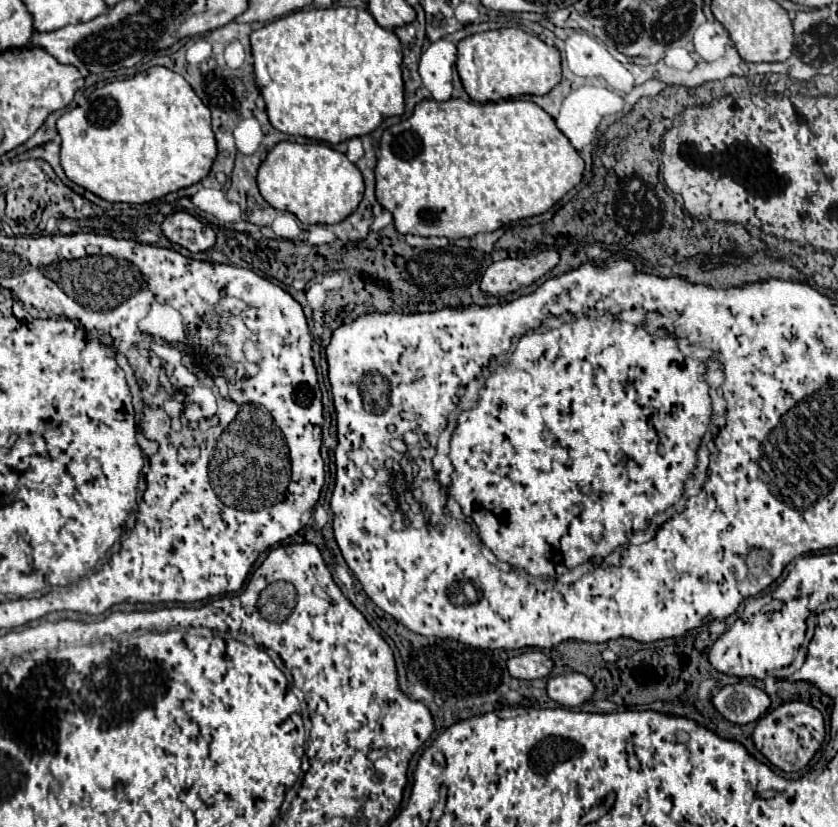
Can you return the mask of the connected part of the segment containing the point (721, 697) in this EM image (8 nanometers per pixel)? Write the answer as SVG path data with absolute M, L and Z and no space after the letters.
M725 685L711 699L715 711L719 711L727 721L735 725L745 725L757 721L769 707L769 697L765 691L753 685Z

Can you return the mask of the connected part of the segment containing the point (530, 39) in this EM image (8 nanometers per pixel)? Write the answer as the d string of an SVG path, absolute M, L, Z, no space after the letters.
M497 29L465 37L457 43L457 73L463 89L477 103L511 99L519 95L545 95L561 79L557 47L543 43L523 29Z

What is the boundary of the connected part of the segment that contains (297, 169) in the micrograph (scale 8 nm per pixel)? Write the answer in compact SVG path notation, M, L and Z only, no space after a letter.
M277 143L259 167L257 185L263 199L279 211L293 213L305 225L333 225L357 209L363 197L361 171L345 157L321 143Z

